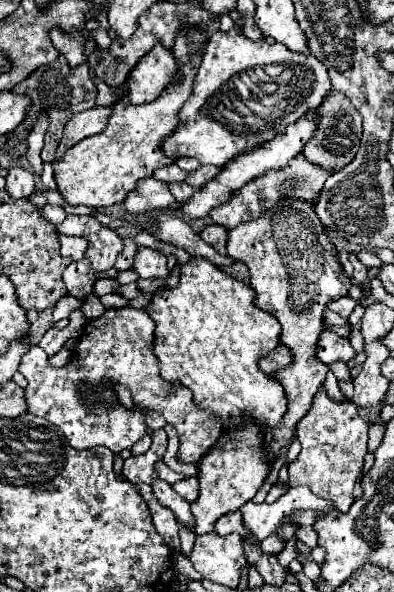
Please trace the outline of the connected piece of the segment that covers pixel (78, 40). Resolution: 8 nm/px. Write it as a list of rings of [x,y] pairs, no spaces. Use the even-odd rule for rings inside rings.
[[[89,20],[83,30],[73,31],[71,34],[59,32],[55,28],[55,30],[51,30],[51,40],[53,40],[55,48],[59,48],[59,52],[63,56],[67,56],[67,62],[71,66],[77,66],[77,64],[83,62],[83,46],[85,46],[84,32],[87,30],[95,30],[98,27],[99,23],[96,20]]]

